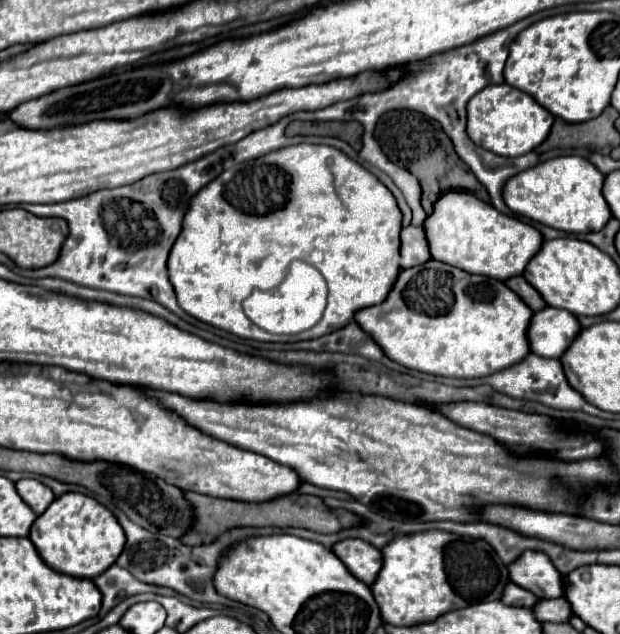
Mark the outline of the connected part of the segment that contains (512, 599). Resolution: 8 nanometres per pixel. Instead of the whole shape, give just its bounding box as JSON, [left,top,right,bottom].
[501,582,537,608]

